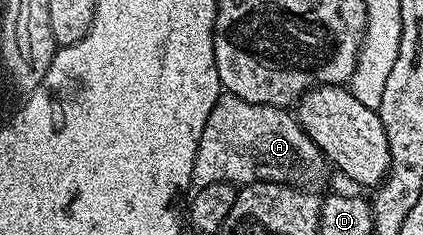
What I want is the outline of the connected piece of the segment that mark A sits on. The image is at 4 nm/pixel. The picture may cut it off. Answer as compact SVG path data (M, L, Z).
M224 93L212 106L206 129L198 141L192 187L211 183L287 183L289 187L316 189L327 177L330 164L318 145L285 108L254 105Z

